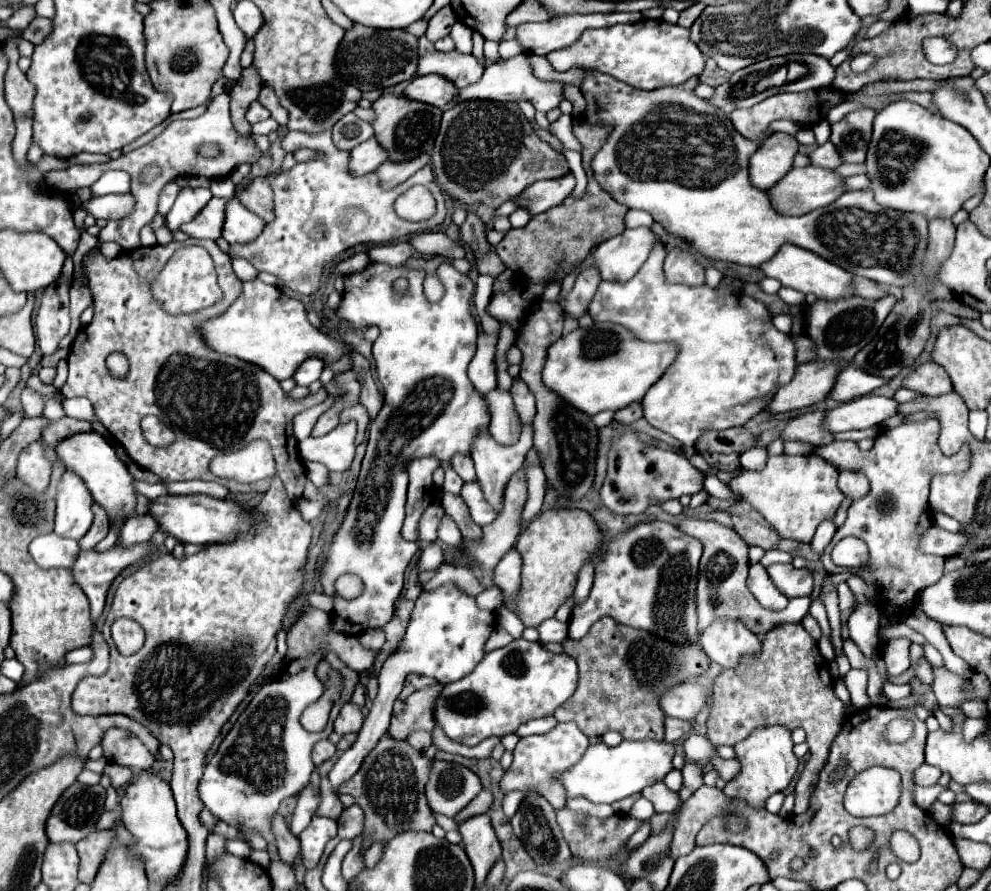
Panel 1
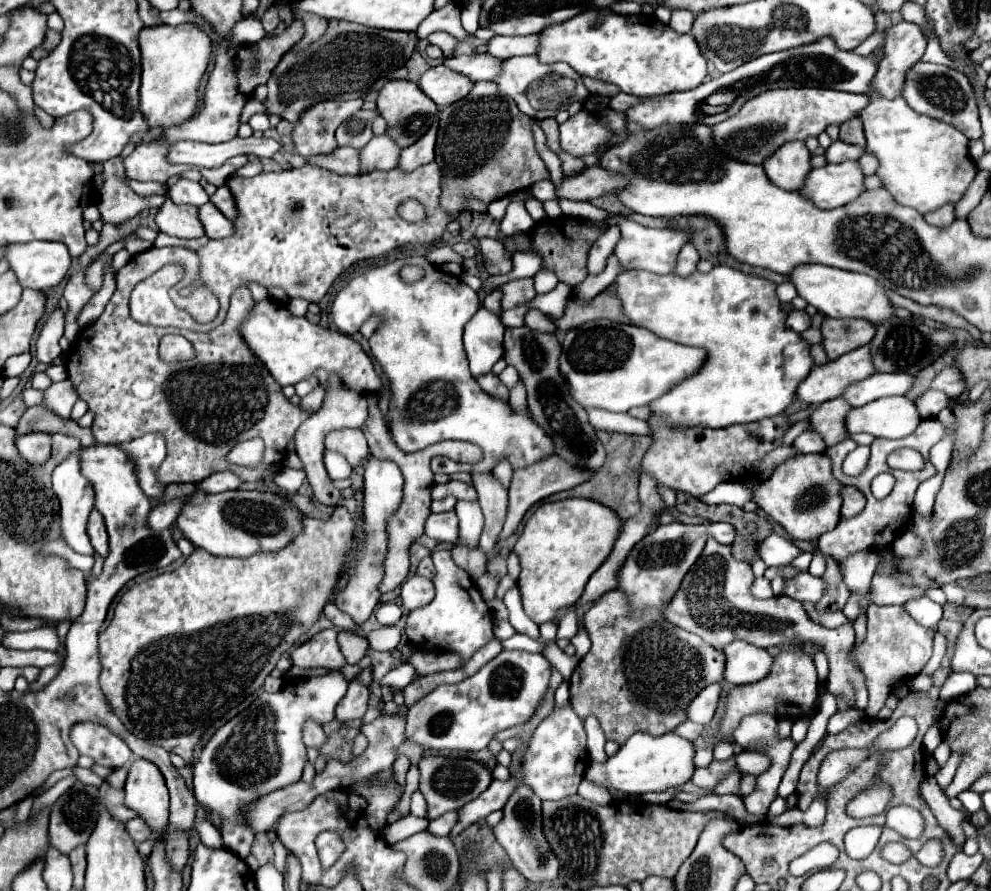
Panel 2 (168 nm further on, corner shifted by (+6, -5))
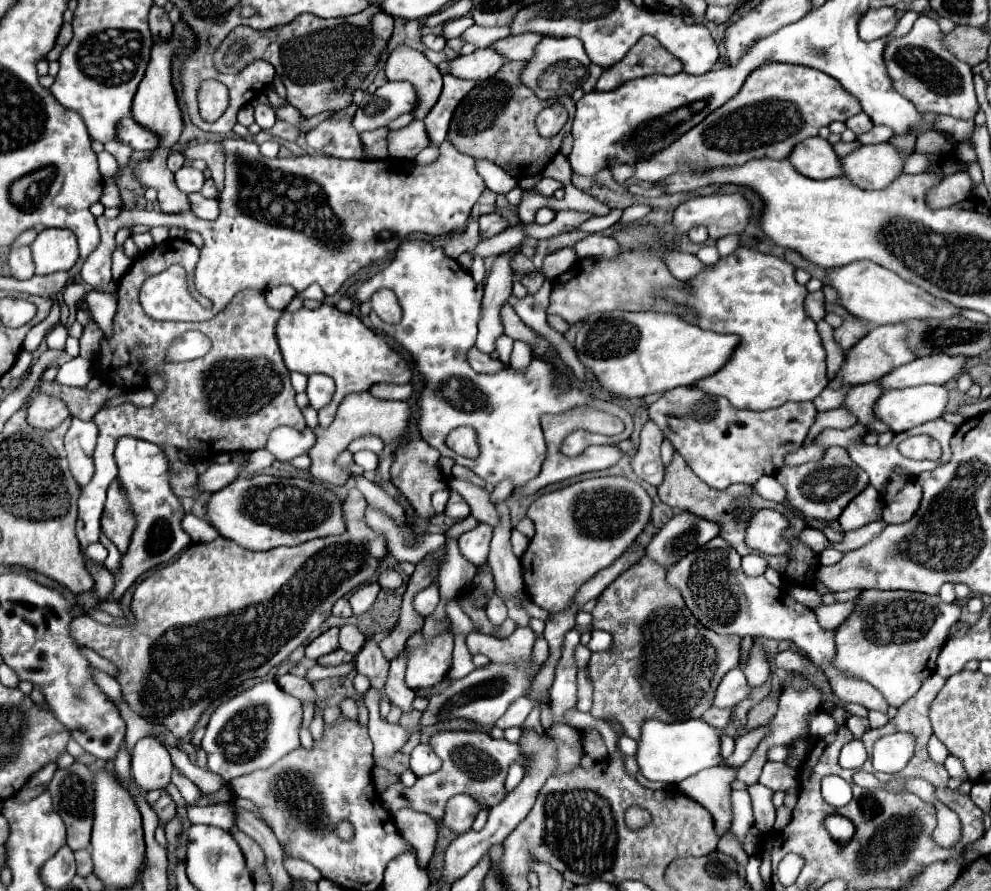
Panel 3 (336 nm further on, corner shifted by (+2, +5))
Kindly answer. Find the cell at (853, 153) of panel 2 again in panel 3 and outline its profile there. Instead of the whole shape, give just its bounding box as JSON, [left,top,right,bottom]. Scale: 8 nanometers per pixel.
[857,126,893,144]

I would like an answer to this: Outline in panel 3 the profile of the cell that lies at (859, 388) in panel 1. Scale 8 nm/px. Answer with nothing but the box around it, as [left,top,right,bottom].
[879,356,967,390]

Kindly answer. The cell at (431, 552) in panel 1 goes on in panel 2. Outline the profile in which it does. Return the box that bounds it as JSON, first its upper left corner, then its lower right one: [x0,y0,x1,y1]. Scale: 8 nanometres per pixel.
[401,574,435,610]

